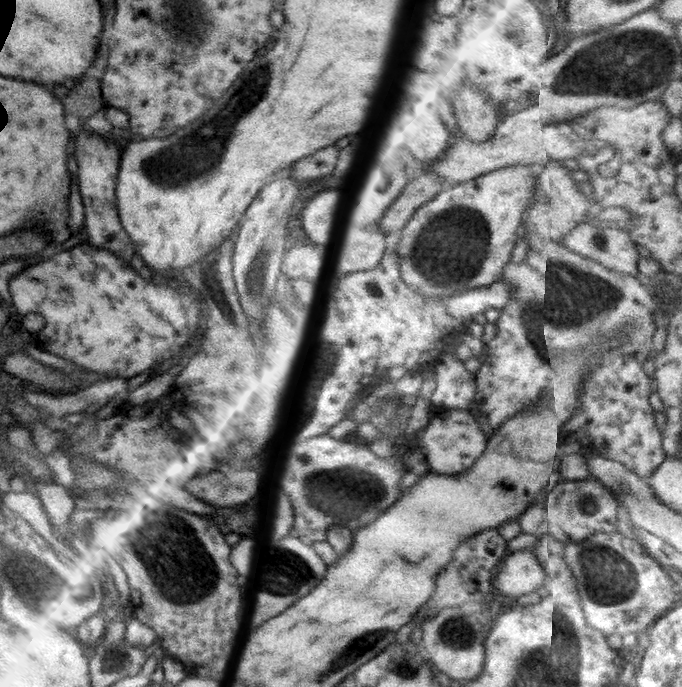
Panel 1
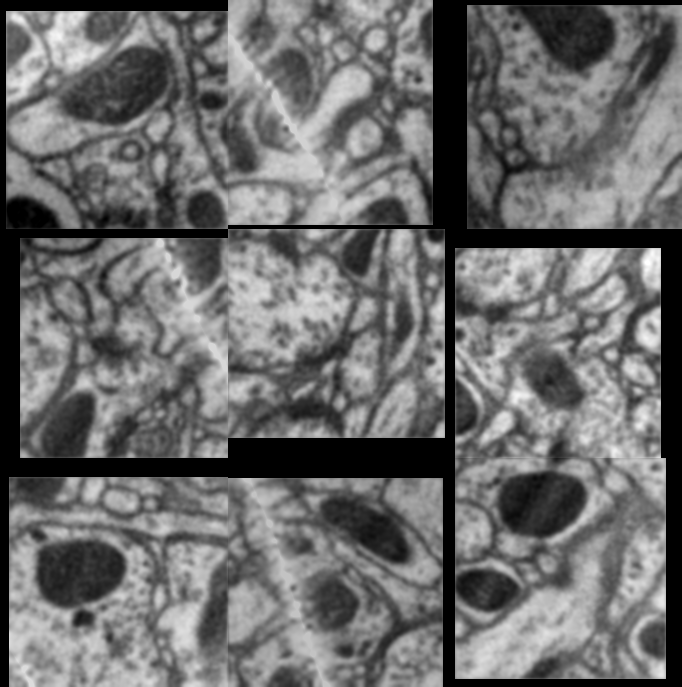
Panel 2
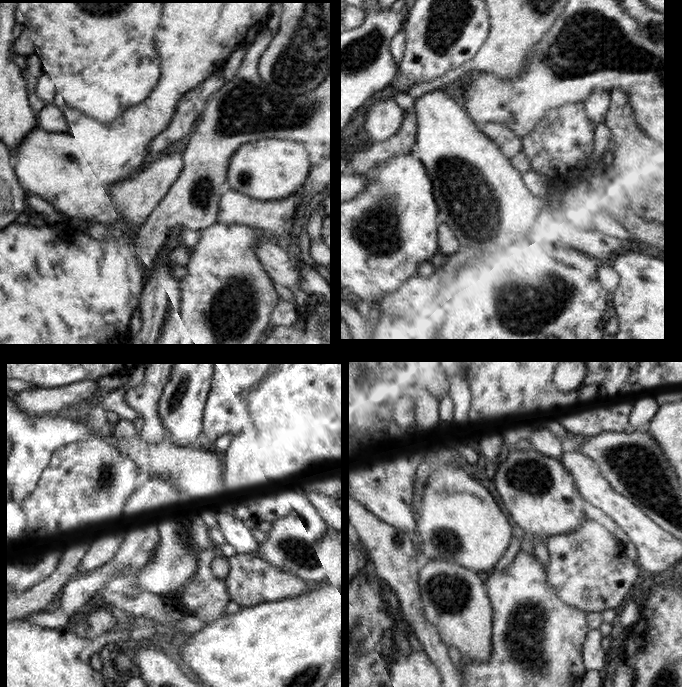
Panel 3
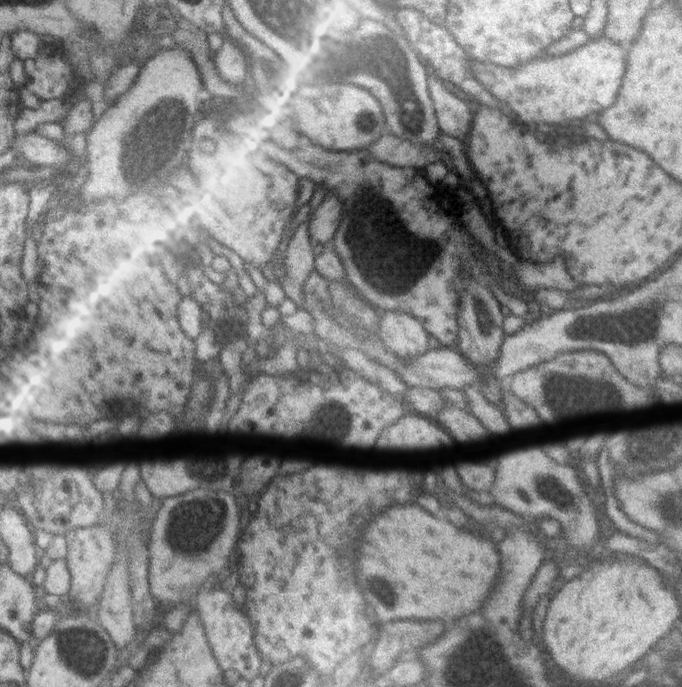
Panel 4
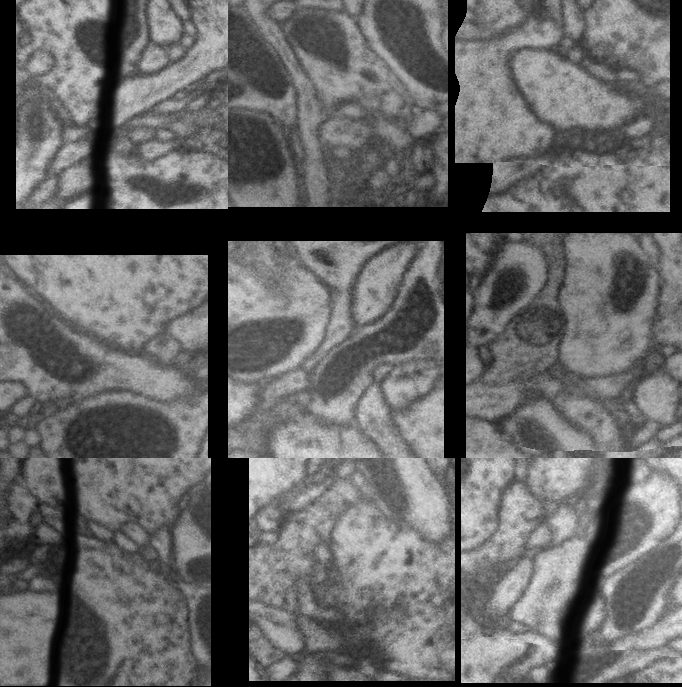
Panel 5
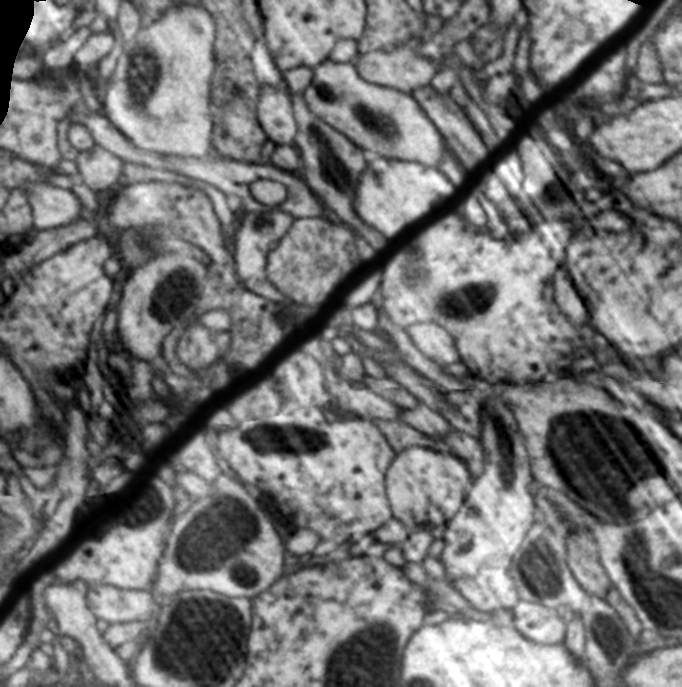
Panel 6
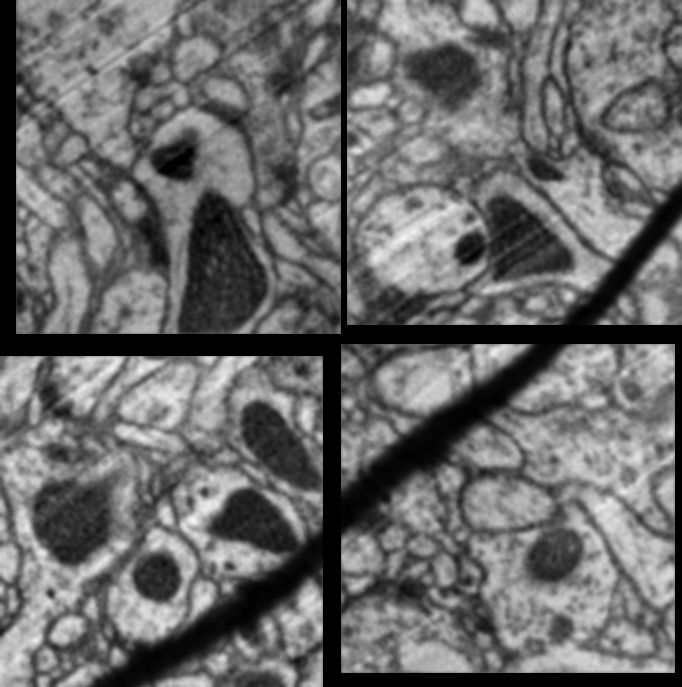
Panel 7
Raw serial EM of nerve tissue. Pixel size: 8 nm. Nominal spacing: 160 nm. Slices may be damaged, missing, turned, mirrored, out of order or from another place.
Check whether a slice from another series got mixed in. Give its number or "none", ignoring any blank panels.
none

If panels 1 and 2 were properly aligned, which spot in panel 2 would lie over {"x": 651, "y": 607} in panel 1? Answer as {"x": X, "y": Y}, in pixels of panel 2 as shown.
{"x": 380, "y": 632}

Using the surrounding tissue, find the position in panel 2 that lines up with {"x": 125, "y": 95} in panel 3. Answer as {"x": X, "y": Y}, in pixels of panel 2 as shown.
{"x": 606, "y": 159}

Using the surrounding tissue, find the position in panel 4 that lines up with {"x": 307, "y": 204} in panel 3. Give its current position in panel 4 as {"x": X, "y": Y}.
{"x": 308, "y": 148}

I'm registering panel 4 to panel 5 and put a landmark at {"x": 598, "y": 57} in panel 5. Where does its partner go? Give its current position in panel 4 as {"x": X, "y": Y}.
{"x": 556, "y": 40}

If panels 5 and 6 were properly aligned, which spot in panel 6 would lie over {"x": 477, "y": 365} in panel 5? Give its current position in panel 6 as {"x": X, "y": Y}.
{"x": 281, "y": 155}

